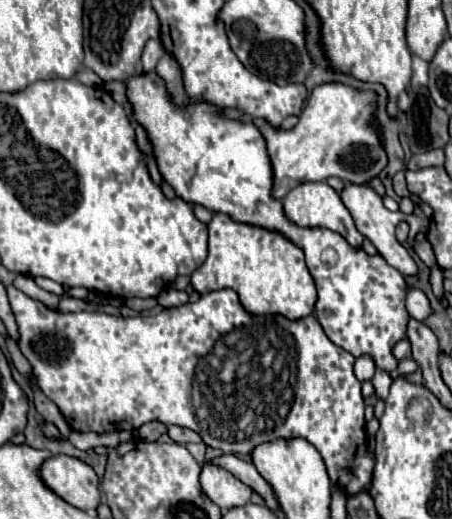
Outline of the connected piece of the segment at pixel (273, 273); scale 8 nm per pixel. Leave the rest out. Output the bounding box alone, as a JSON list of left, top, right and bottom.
[190,214,316,320]

